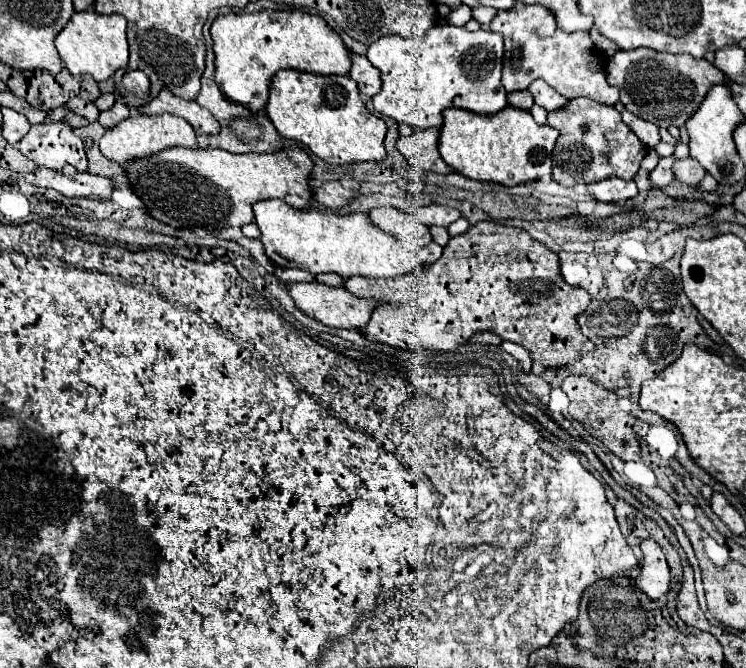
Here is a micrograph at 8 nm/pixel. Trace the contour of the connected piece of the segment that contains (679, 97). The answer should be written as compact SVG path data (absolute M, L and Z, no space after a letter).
M649 48L627 52L619 50L615 56L607 58L605 76L611 86L619 88L619 100L623 102L625 110L665 128L683 126L701 106L705 94L715 84L725 82L725 74L707 60L695 60L689 54L661 54Z

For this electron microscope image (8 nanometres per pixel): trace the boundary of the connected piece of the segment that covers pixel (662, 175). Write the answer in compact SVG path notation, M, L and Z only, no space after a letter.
M673 156L661 158L659 164L657 164L657 168L649 172L649 180L651 180L653 190L663 190L663 188L667 188L671 184L671 180L673 180L673 172L671 172L673 162L675 162Z

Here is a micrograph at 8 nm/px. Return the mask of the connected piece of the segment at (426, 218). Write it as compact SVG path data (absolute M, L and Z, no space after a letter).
M439 204L415 208L413 214L417 216L419 222L423 222L427 226L449 226L451 222L455 222L461 216L459 210L449 208L449 206L439 206Z

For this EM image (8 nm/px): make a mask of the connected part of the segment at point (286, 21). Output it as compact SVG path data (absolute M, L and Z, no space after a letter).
M261 10L261 12L239 12L217 16L211 24L211 38L215 50L215 82L219 90L233 102L247 106L249 110L263 110L269 98L269 86L273 76L281 68L305 70L313 74L347 74L351 52L345 48L339 34L321 18L313 14L305 14L299 10Z

